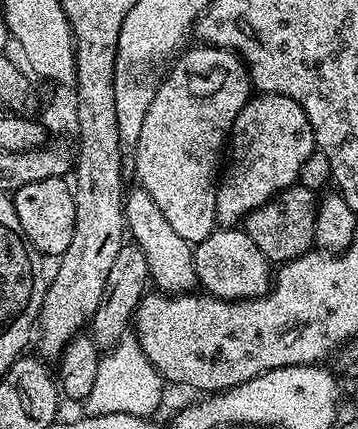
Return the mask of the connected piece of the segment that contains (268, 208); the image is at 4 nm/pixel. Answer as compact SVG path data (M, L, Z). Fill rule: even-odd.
M301 186L284 187L277 195L270 196L265 203L254 208L243 220L243 230L251 237L251 241L255 241L270 264L286 263L288 259L294 259L314 246L319 195L311 188Z

